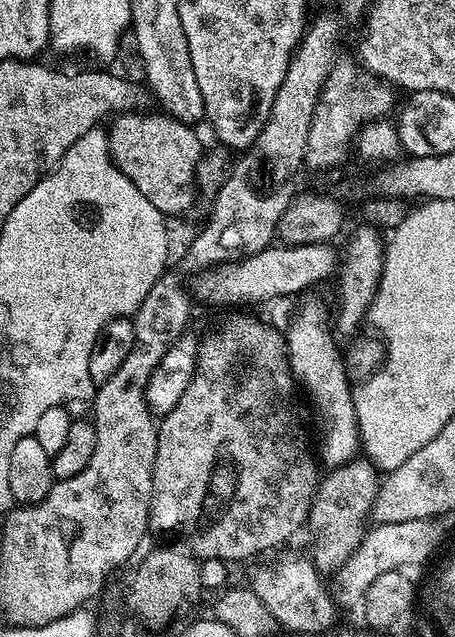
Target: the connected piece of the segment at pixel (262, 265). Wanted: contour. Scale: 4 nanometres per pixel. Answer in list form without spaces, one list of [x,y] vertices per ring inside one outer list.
[[[332,243],[324,244],[290,244],[288,246],[270,246],[259,254],[251,254],[242,260],[218,264],[215,268],[207,268],[196,277],[197,296],[209,304],[257,304],[260,300],[277,300],[280,296],[293,296],[304,288],[321,284],[329,275],[336,273],[339,268],[339,252],[333,249]]]

